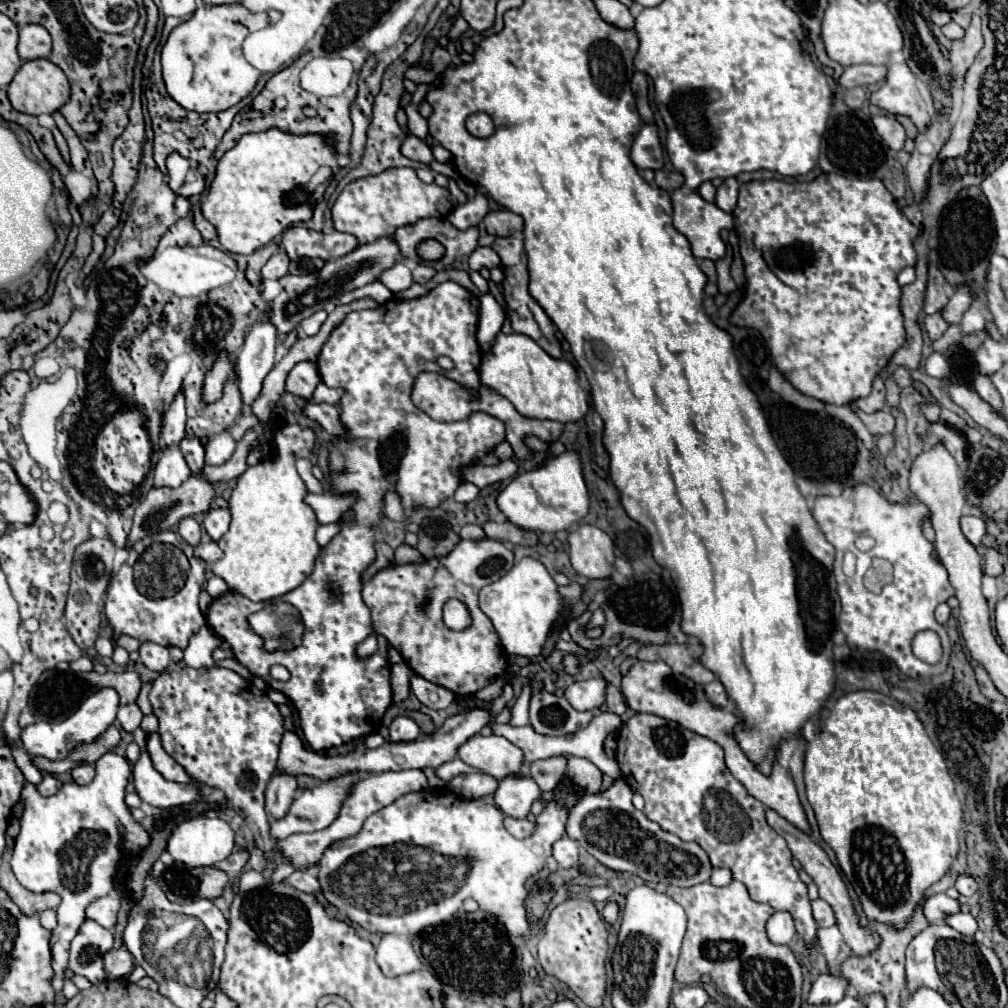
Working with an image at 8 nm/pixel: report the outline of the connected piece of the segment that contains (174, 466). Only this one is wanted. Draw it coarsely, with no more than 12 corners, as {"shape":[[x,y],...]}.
{"shape":[[166,448],[154,488],[178,488],[192,470],[180,448]]}

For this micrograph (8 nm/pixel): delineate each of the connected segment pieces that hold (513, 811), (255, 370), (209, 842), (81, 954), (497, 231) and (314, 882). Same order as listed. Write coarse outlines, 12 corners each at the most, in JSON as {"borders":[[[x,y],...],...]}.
{"borders":[[[508,776],[494,802],[506,816],[526,818],[542,792],[530,776]],[[264,312],[238,354],[238,388],[252,404],[274,368],[278,330]],[[220,818],[182,820],[168,840],[174,860],[198,868],[230,856]],[[86,920],[70,946],[70,970],[106,980],[114,936]],[[510,210],[490,212],[484,218],[492,236],[522,232],[524,220]],[[292,872],[288,880],[296,890],[316,894],[318,878],[312,872]]]}

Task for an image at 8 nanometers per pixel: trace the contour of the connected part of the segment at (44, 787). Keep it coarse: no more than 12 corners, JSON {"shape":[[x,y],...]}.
{"shape":[[45,774],[36,787],[43,796],[58,792],[62,782],[54,775]]}

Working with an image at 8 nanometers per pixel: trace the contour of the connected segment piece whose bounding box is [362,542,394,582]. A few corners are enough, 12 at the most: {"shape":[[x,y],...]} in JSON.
{"shape":[[376,542],[376,558],[364,570],[368,582],[378,570],[394,564],[394,550]]}

